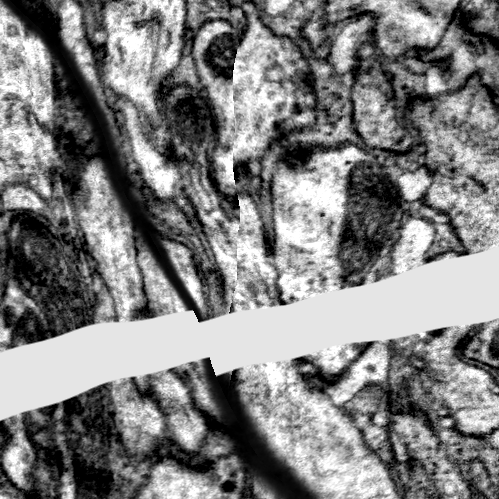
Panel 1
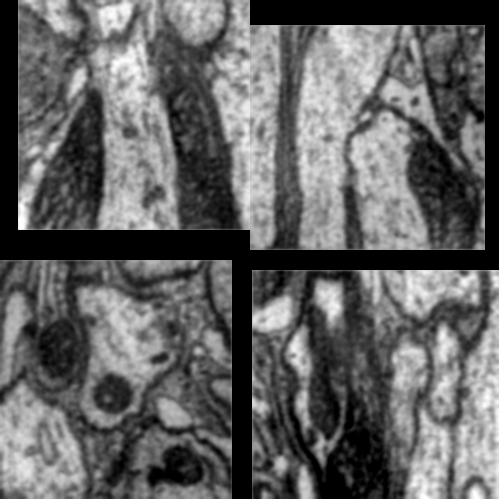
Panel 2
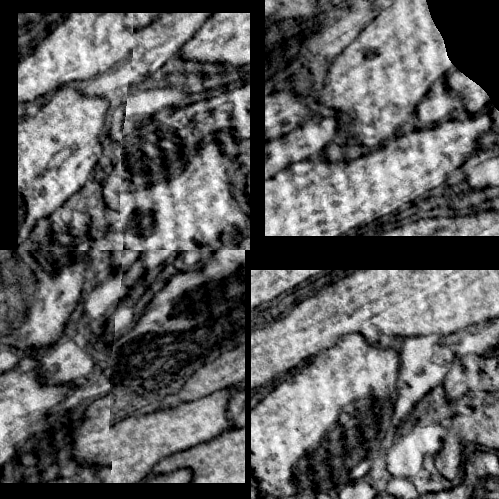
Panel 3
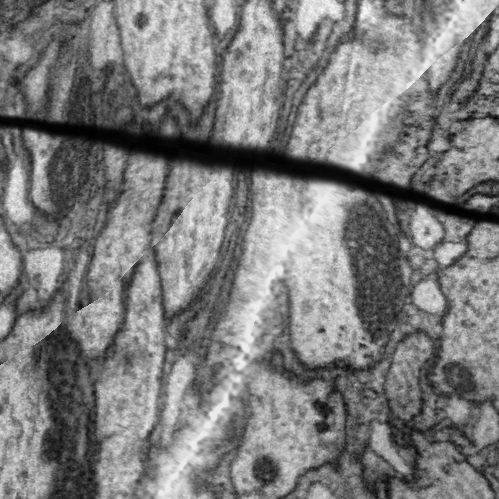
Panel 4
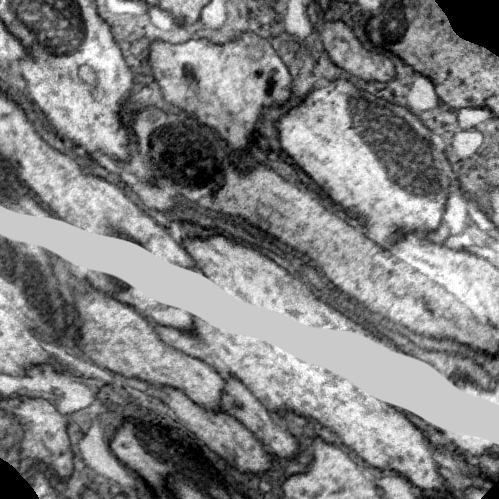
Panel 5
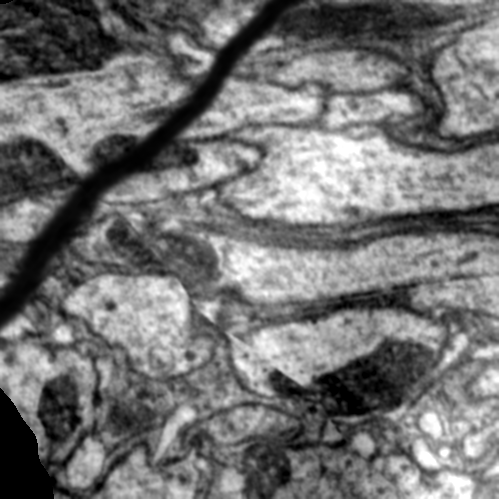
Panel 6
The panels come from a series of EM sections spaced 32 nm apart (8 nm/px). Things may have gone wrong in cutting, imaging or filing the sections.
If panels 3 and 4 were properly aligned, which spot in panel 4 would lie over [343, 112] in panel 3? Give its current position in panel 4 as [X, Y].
[169, 88]

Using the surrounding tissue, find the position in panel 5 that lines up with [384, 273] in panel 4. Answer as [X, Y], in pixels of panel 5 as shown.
[403, 138]

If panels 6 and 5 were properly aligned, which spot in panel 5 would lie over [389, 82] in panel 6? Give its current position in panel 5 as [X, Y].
[255, 444]

